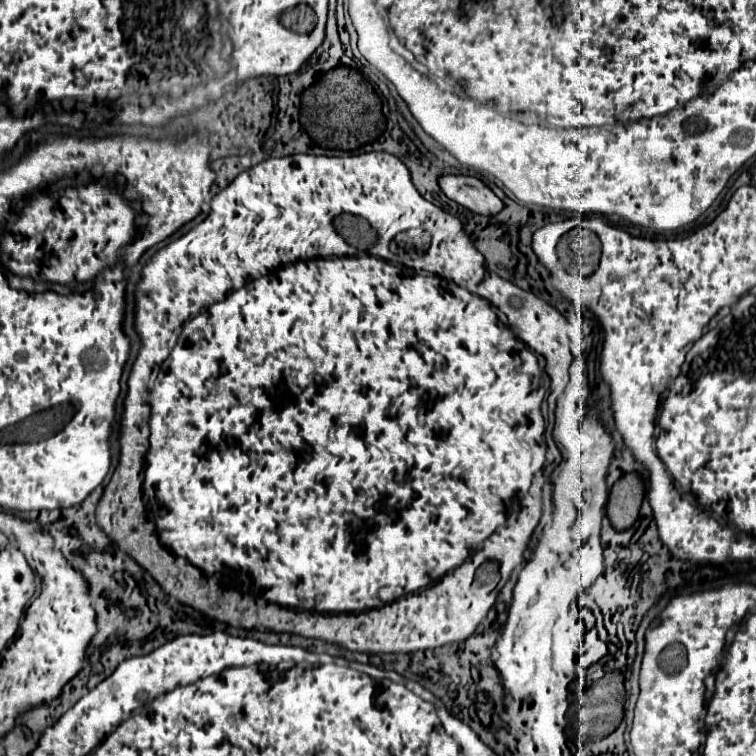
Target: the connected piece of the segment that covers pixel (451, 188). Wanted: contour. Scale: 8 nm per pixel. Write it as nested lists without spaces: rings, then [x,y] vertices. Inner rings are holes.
[[[443,176],[439,178],[439,186],[449,200],[475,214],[495,216],[503,208],[503,202],[475,176]]]

